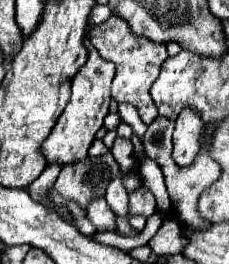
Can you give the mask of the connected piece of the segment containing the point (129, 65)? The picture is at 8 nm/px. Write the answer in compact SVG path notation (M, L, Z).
M110 17L108 21L96 25L92 31L88 31L88 37L98 49L98 53L116 65L116 77L112 81L112 99L116 99L118 103L132 103L138 109L140 119L146 125L150 125L156 119L156 107L150 95L152 75L158 73L164 59L168 57L166 45L134 35L130 31L130 25L118 17Z

